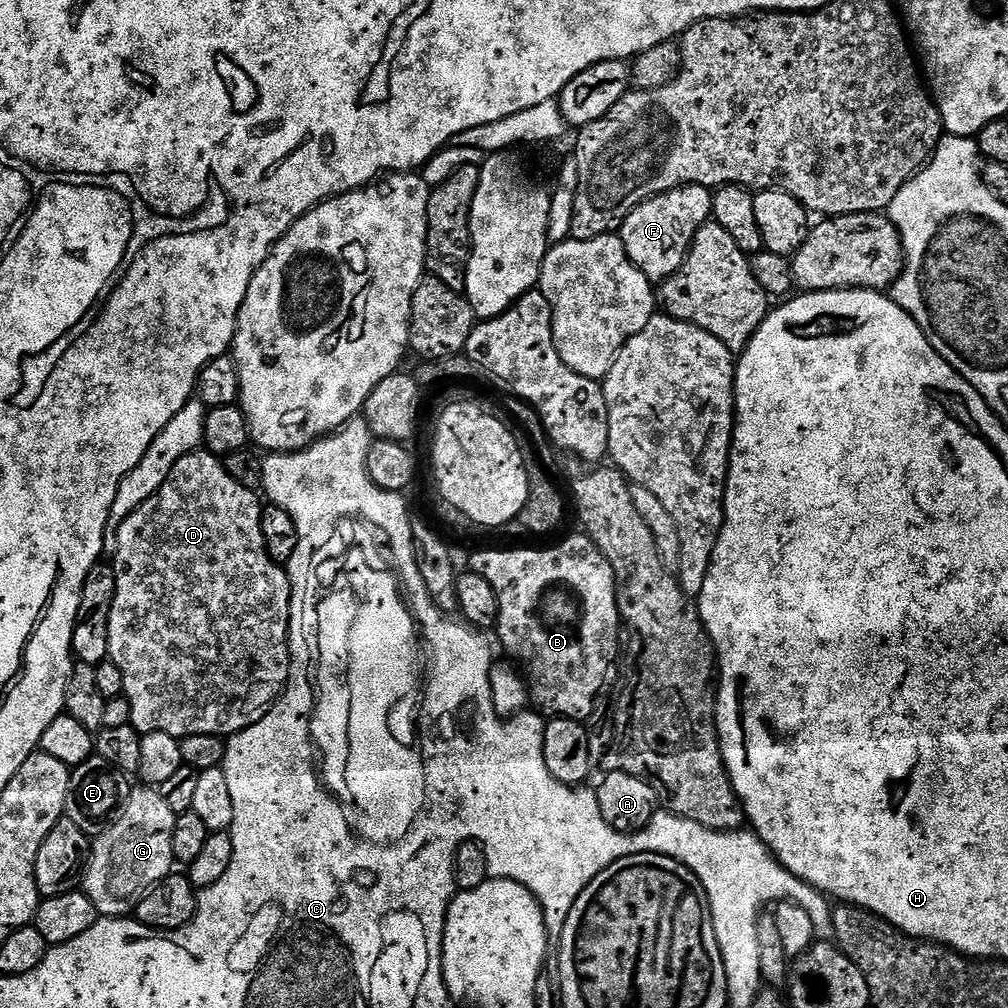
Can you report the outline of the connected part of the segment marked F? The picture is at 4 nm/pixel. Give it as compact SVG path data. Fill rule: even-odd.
M685 184L682 188L675 188L669 192L663 192L661 196L652 196L646 202L642 202L633 212L624 219L624 225L619 230L620 240L624 244L626 254L632 259L632 265L646 278L653 282L669 280L676 271L684 265L688 257L688 249L692 246L698 230L709 223L712 215L713 193L703 188L701 184Z

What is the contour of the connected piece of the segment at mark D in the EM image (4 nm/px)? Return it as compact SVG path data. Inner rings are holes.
M197 450L183 456L174 466L170 478L138 510L134 510L122 522L116 532L116 550L114 553L114 571L116 574L116 593L114 606L110 610L108 627L108 660L122 674L124 687L123 699L128 700L128 716L133 728L145 732L170 734L175 740L187 740L202 736L227 738L235 732L249 728L268 713L288 683L290 655L288 656L288 619L294 616L292 598L294 589L288 580L287 571L274 563L264 549L262 538L261 497L255 492L238 486L230 474L226 474L221 457L207 450Z

